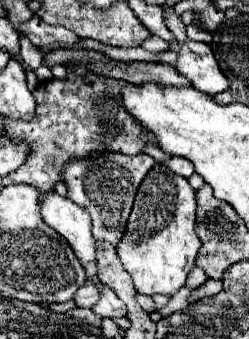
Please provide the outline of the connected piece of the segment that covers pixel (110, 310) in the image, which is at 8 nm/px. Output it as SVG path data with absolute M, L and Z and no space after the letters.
M92 276L90 282L98 284L98 288L102 288L102 296L100 296L98 304L94 304L94 312L98 316L102 316L102 318L124 318L126 316L126 308L118 300L118 296L114 292L110 292L110 288L106 288L104 284L100 284L98 276Z

